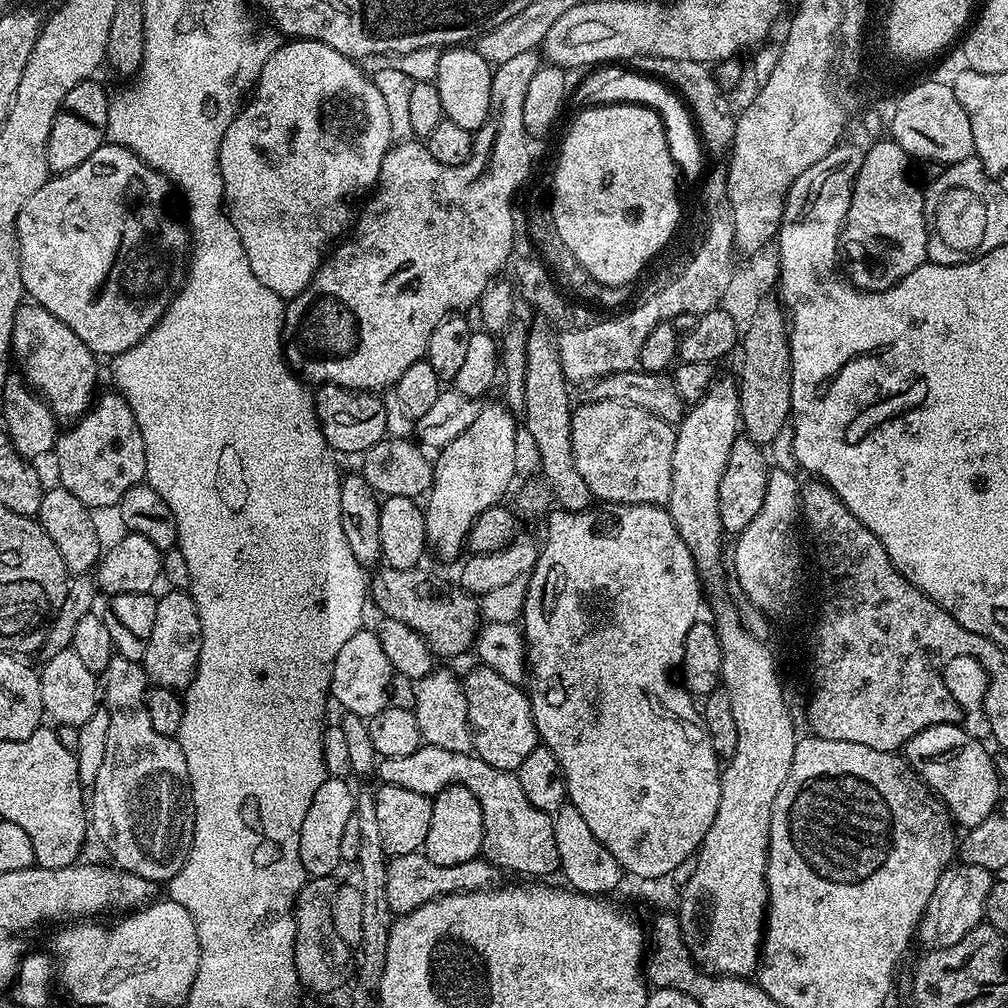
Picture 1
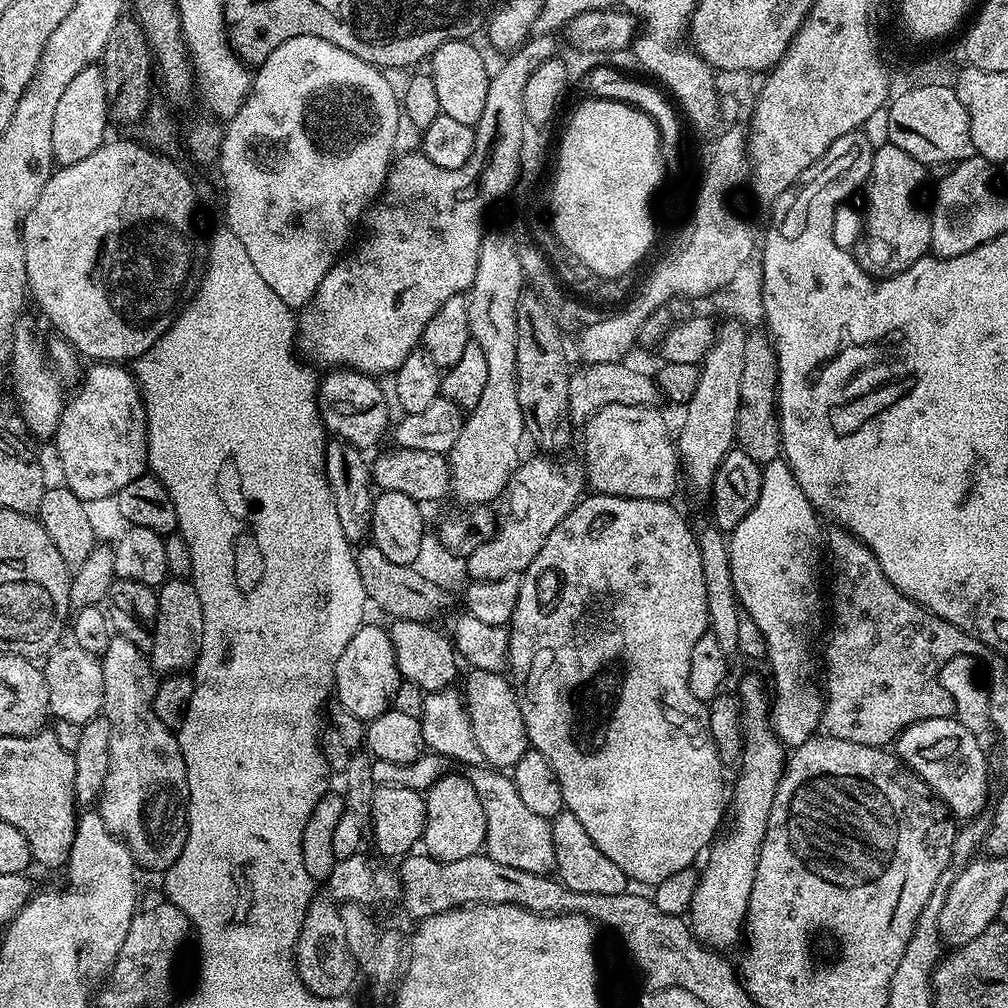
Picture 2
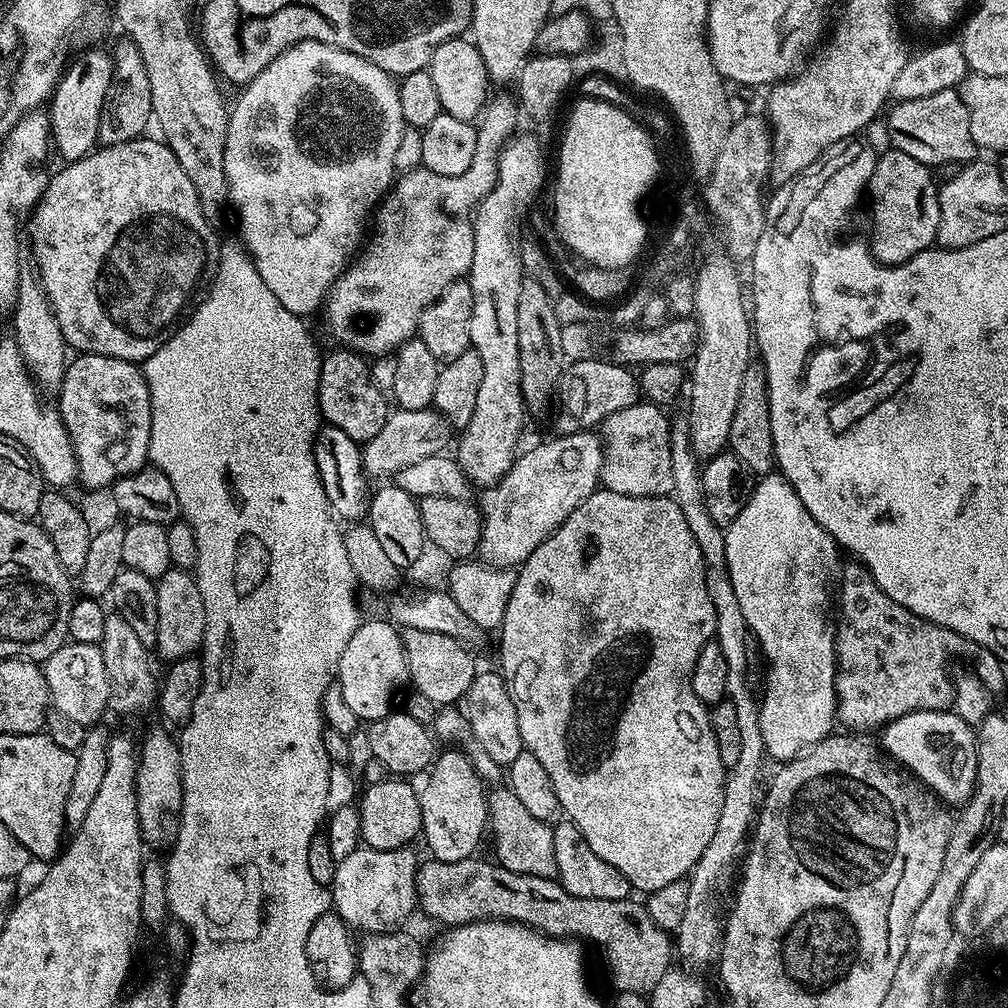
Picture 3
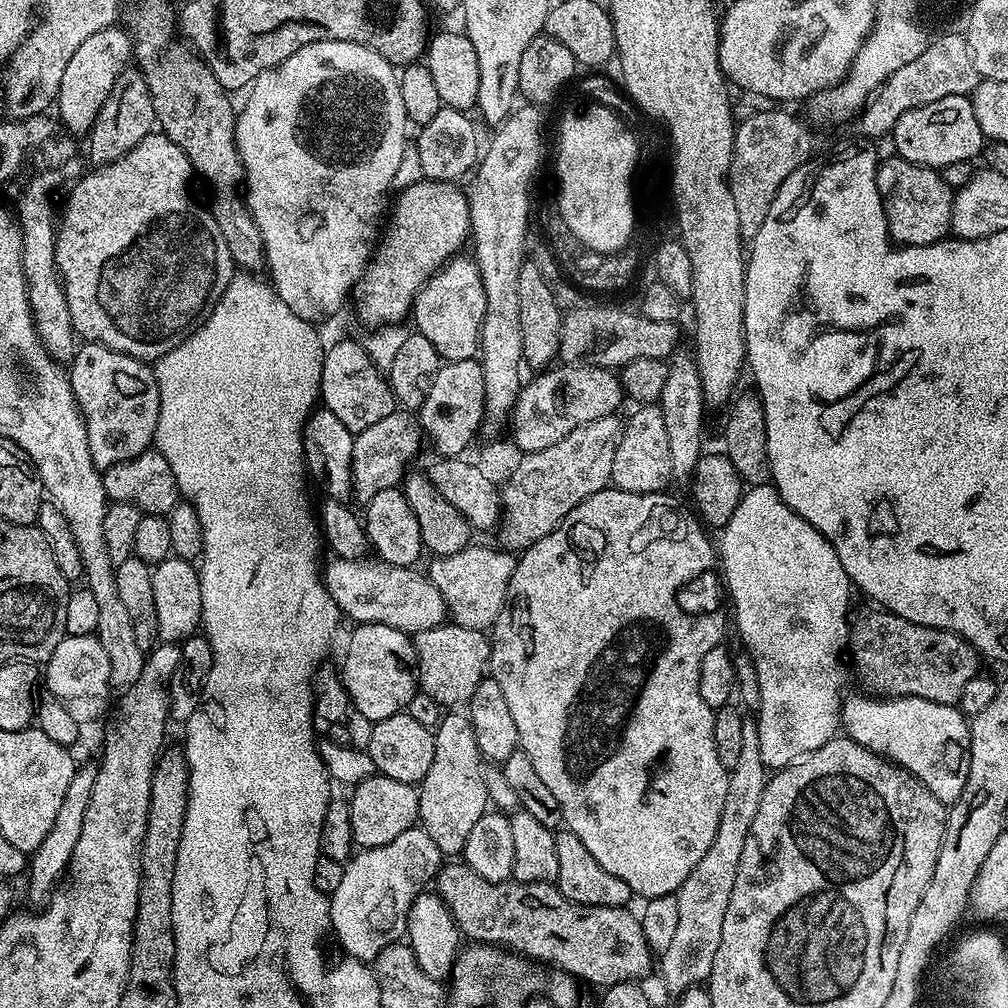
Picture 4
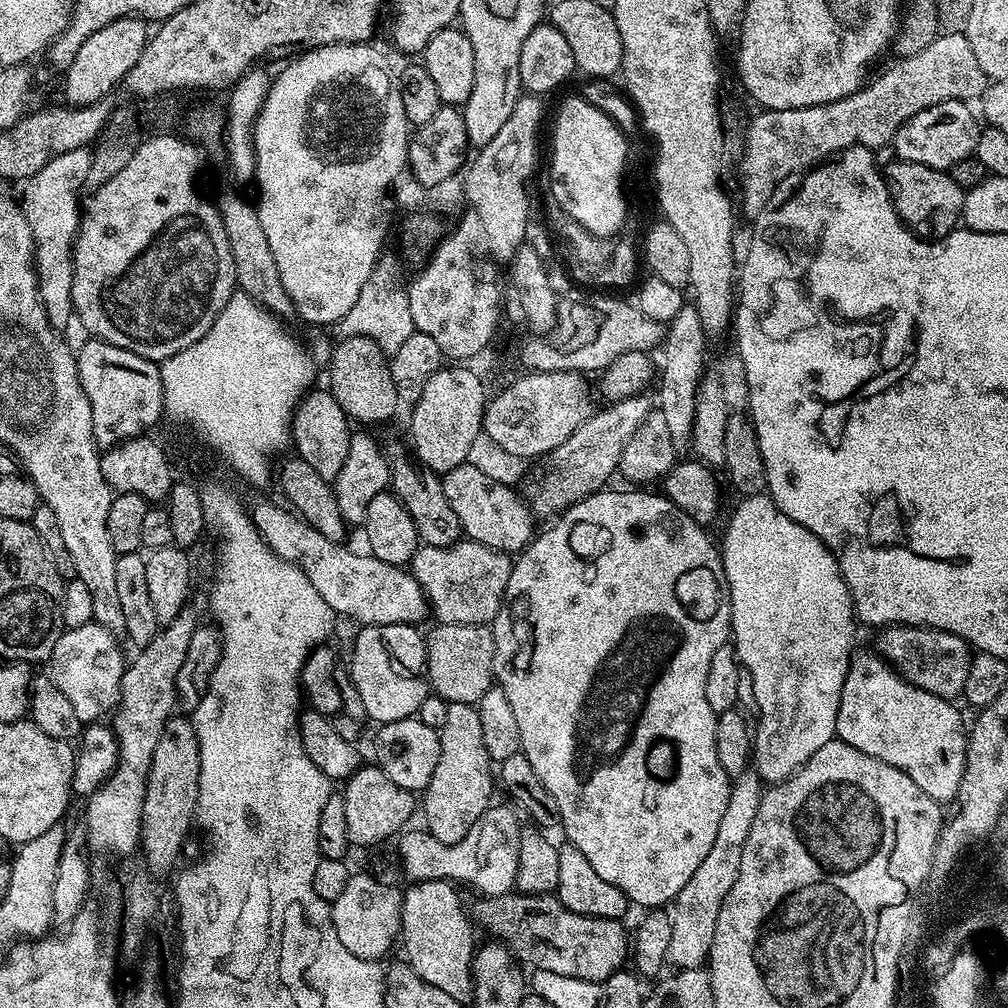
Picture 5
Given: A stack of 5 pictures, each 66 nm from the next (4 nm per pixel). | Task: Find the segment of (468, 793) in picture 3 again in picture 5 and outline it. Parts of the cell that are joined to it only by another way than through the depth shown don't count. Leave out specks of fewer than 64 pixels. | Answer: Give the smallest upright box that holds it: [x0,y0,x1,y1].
[422,704,494,844]

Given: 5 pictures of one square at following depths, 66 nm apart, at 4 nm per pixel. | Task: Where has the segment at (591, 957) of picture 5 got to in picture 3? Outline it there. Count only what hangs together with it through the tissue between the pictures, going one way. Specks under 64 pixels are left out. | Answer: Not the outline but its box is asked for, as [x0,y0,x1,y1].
[416,859,673,993]

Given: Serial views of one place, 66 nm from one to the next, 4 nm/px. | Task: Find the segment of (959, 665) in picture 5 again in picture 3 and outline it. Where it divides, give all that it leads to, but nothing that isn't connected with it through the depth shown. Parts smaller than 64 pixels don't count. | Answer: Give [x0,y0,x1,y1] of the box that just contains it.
[836,563,1005,734]

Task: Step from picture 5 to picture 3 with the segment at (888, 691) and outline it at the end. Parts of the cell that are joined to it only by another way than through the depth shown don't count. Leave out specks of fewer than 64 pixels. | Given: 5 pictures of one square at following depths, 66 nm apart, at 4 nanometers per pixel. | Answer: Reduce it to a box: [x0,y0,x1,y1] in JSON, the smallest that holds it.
[882,710,976,806]

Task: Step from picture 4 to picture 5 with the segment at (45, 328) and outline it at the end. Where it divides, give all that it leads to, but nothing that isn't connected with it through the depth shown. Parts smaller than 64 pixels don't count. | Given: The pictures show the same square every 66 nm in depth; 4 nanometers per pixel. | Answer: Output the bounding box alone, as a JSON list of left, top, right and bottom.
[20,148,92,330]

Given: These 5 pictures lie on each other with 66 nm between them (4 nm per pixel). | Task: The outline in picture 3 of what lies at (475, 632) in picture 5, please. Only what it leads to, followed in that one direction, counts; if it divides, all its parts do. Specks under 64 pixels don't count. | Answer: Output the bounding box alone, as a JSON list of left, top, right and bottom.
[403,629,478,706]

